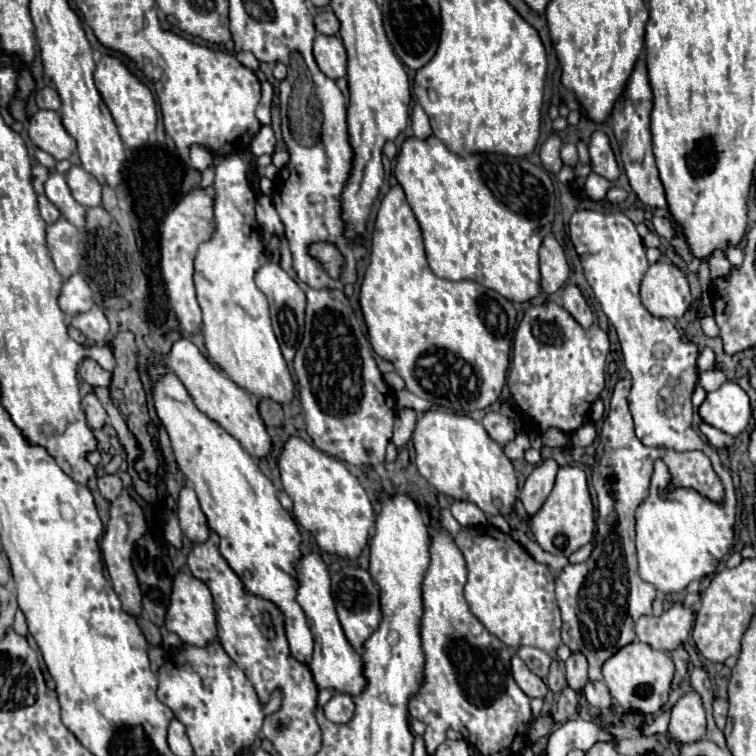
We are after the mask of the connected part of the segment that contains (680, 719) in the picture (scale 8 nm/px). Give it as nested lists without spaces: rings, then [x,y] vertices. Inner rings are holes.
[[[691,690],[677,700],[675,708],[671,710],[669,734],[675,746],[697,742],[705,736],[705,710],[697,692]]]

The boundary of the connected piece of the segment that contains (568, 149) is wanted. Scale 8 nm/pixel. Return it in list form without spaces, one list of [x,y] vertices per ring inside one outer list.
[[[565,144],[561,148],[561,158],[563,158],[565,166],[575,168],[575,164],[577,164],[577,148],[575,148],[575,144]]]

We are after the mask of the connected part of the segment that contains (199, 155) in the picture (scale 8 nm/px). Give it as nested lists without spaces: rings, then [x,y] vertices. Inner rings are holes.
[[[193,144],[193,146],[189,148],[189,164],[191,164],[193,168],[197,168],[197,170],[207,170],[207,168],[211,166],[211,160],[213,160],[213,156],[211,156],[203,146]]]

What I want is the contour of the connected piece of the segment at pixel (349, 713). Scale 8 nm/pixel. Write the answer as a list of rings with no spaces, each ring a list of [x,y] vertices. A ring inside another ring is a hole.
[[[333,694],[333,698],[323,706],[325,716],[335,724],[347,724],[355,714],[355,702],[349,694]]]

